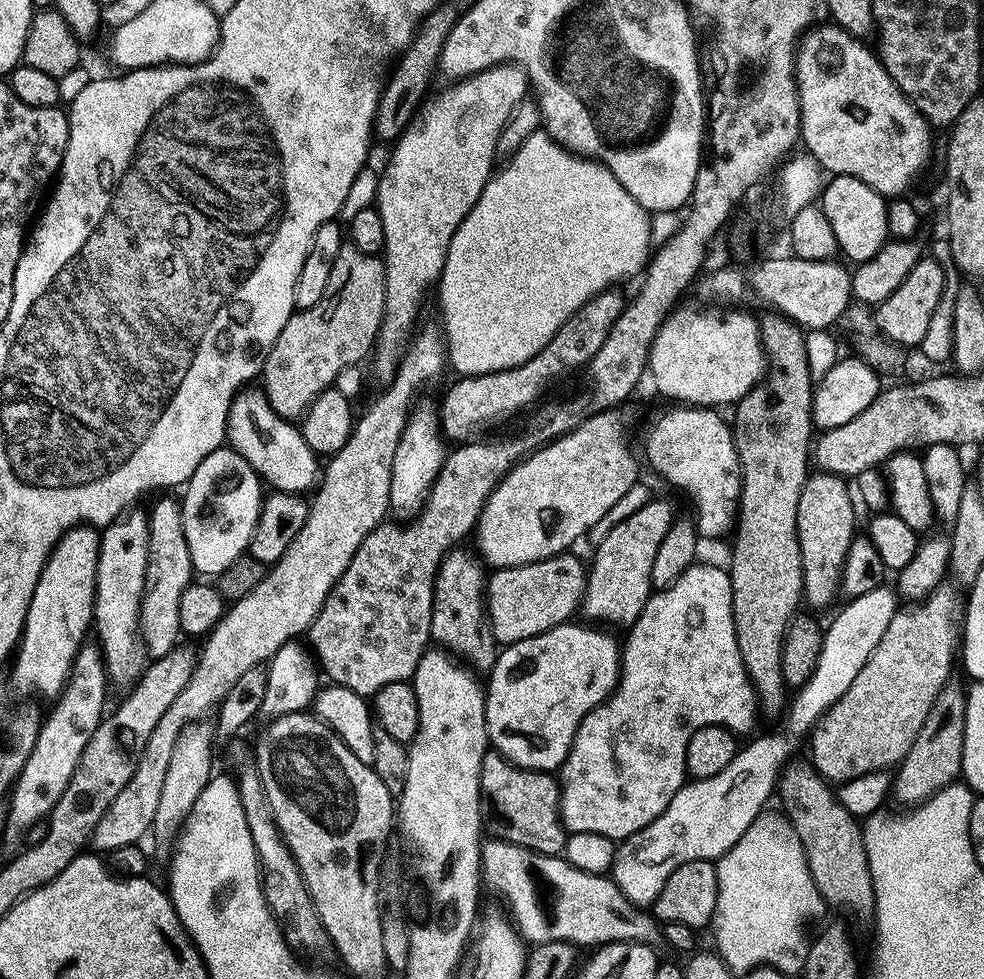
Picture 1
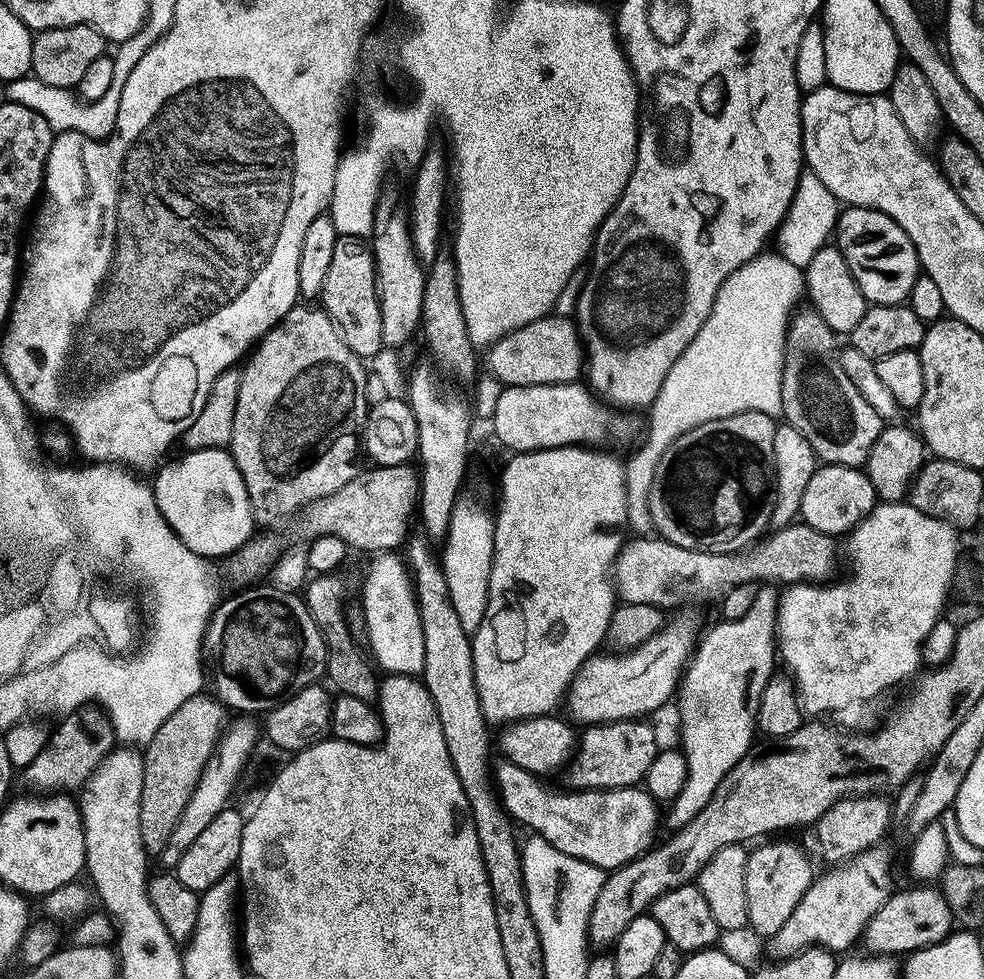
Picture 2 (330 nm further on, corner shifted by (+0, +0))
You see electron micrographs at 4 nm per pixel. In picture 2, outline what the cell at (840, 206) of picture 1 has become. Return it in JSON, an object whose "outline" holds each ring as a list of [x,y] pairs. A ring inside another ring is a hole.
{"outline":[[[845,207],[836,221],[834,240],[869,305],[907,301],[922,271],[910,238],[894,218],[877,209]]]}

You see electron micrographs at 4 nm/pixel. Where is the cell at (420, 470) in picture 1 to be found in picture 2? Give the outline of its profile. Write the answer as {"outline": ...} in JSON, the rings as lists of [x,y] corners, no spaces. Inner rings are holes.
{"outline":[[[377,553],[368,568],[362,588],[362,610],[368,632],[368,642],[376,658],[375,663],[391,675],[421,675],[425,666],[425,643],[423,641],[421,616],[417,613],[415,589],[411,584],[411,575],[407,563],[397,553]]]}

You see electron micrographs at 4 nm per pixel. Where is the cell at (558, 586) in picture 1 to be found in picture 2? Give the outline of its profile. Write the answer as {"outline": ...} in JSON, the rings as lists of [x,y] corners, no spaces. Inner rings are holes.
{"outline":[[[803,522],[777,528],[755,544],[726,554],[686,550],[686,546],[674,546],[674,542],[661,540],[655,534],[640,534],[625,539],[620,547],[614,565],[614,591],[626,604],[649,604],[671,610],[679,604],[719,597],[739,584],[775,582],[787,586],[801,582],[828,582],[837,575],[836,543],[833,537]]]}

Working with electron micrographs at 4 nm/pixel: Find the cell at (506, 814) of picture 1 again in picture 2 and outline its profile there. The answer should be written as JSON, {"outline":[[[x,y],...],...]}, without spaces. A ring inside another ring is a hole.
{"outline":[[[637,718],[587,725],[579,733],[574,759],[566,768],[567,787],[572,790],[637,787],[650,770],[650,762],[654,762],[658,751],[656,732],[648,722],[647,719]]]}

